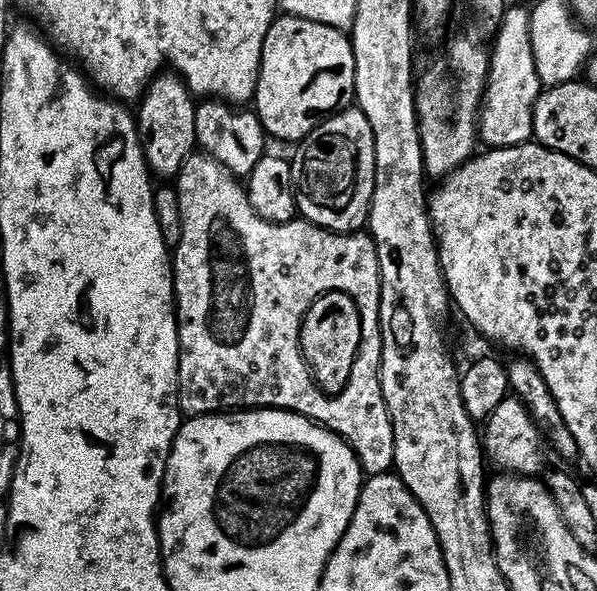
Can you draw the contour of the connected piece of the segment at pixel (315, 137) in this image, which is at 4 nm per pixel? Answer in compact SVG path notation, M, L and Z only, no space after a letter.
M358 108L336 110L298 143L299 159L291 171L295 181L295 208L300 219L323 230L349 234L364 229L375 191L373 128Z

